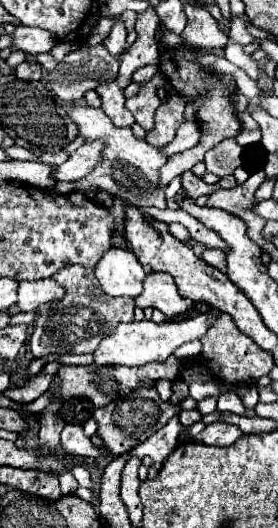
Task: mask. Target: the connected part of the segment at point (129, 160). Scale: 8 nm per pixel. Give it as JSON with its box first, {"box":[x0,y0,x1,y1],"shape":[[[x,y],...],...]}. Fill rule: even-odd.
{"box":[56,105,166,209],"shape":[[[70,105],[68,107],[68,117],[78,125],[78,137],[82,137],[84,141],[104,141],[104,153],[100,159],[100,165],[96,165],[96,169],[92,169],[92,173],[76,183],[62,183],[60,187],[56,187],[60,193],[70,193],[72,189],[84,189],[84,187],[100,187],[104,191],[108,191],[114,197],[124,197],[128,199],[132,205],[138,207],[158,207],[164,209],[166,201],[164,201],[164,193],[158,189],[158,169],[166,163],[166,157],[152,145],[148,145],[142,139],[136,139],[132,135],[130,127],[114,127],[112,121],[108,119],[108,115],[102,113],[102,109],[94,109],[90,105]]]}

